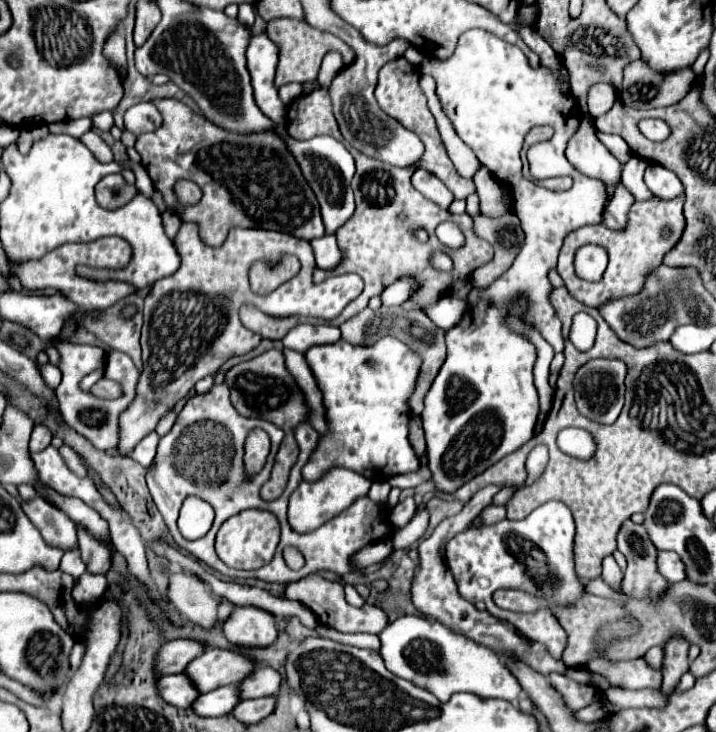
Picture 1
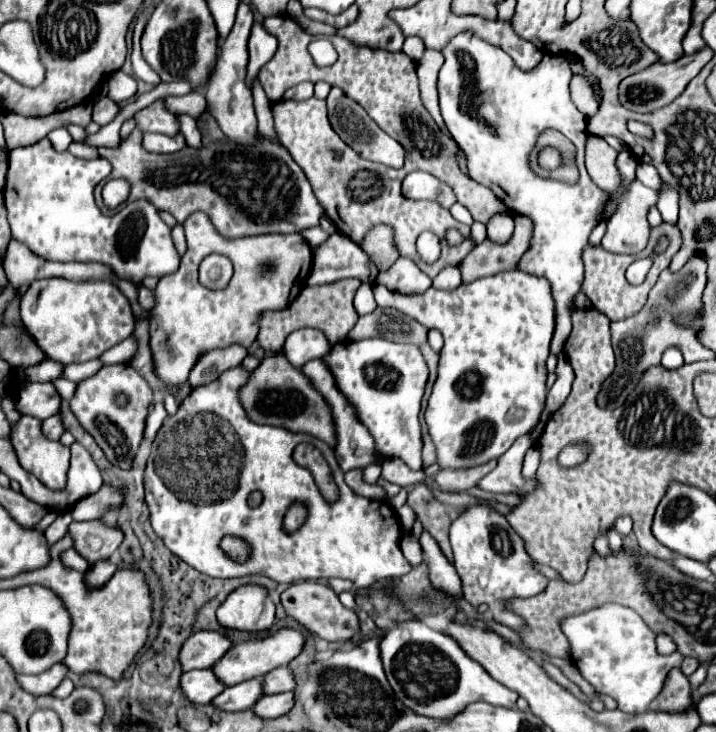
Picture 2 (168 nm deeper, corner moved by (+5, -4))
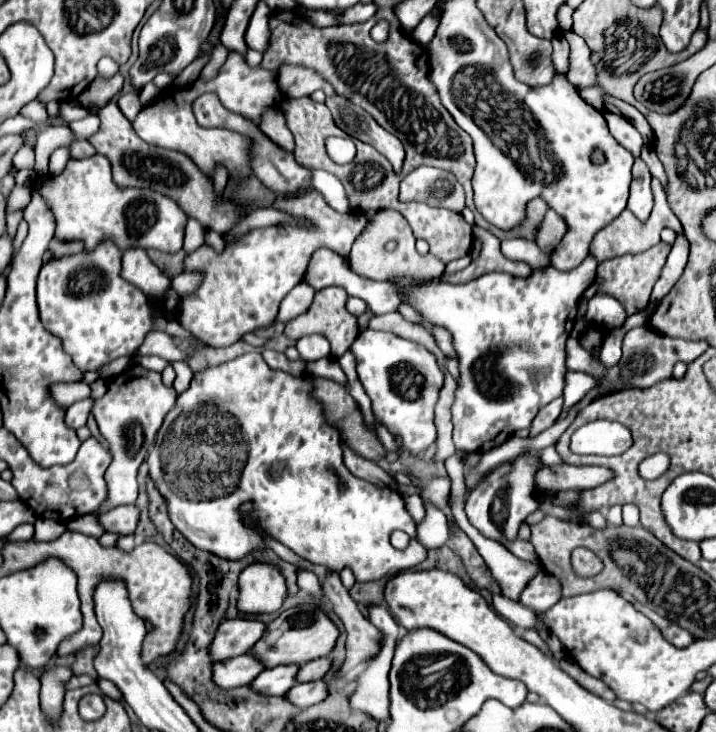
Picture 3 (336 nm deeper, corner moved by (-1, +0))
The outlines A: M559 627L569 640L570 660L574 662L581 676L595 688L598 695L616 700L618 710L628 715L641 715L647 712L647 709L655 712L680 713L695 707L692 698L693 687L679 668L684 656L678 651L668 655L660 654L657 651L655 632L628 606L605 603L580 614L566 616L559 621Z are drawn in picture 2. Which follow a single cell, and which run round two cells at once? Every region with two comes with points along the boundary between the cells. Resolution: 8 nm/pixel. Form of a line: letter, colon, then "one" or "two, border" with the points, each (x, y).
A: two, border (678, 667), (675, 667), (667, 675), (658, 696), (648, 706), (649, 708)

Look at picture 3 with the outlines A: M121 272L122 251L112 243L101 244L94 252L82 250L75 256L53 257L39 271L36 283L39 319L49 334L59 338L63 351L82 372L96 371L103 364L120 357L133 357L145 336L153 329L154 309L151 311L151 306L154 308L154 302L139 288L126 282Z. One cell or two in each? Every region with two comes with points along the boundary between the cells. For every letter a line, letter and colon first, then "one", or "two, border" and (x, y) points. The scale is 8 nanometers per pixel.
A: one

